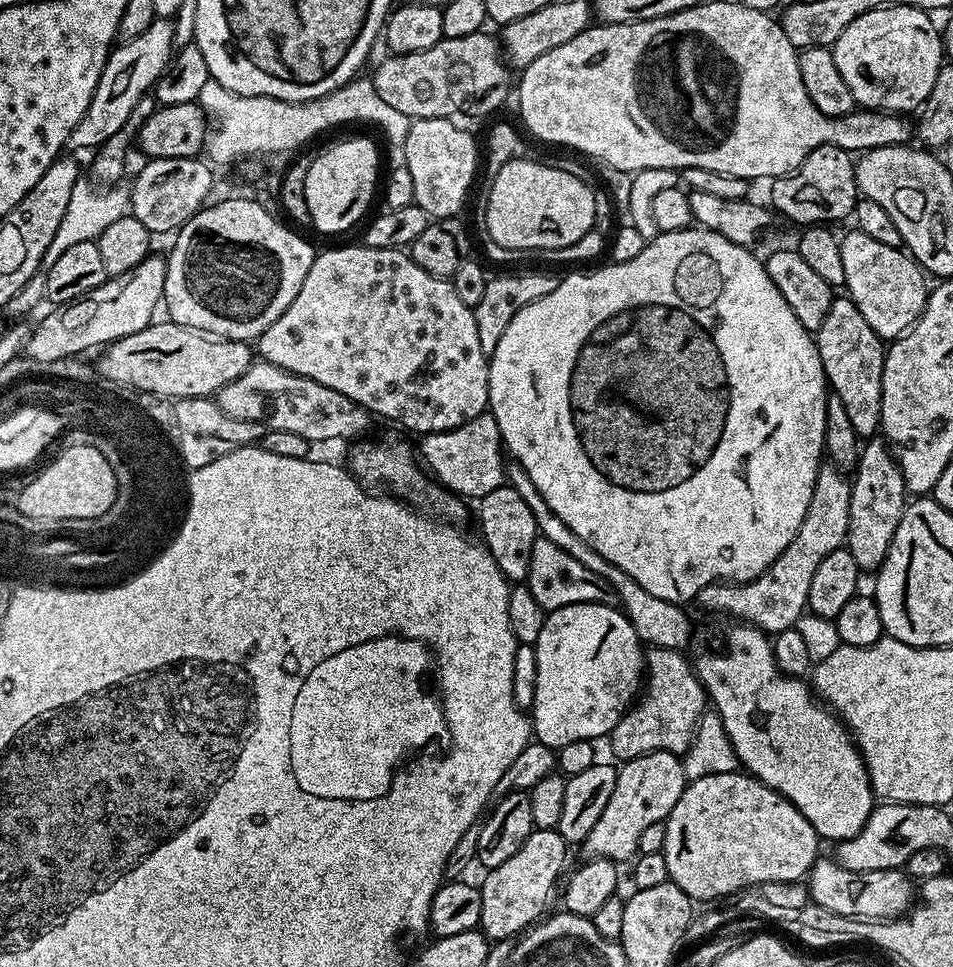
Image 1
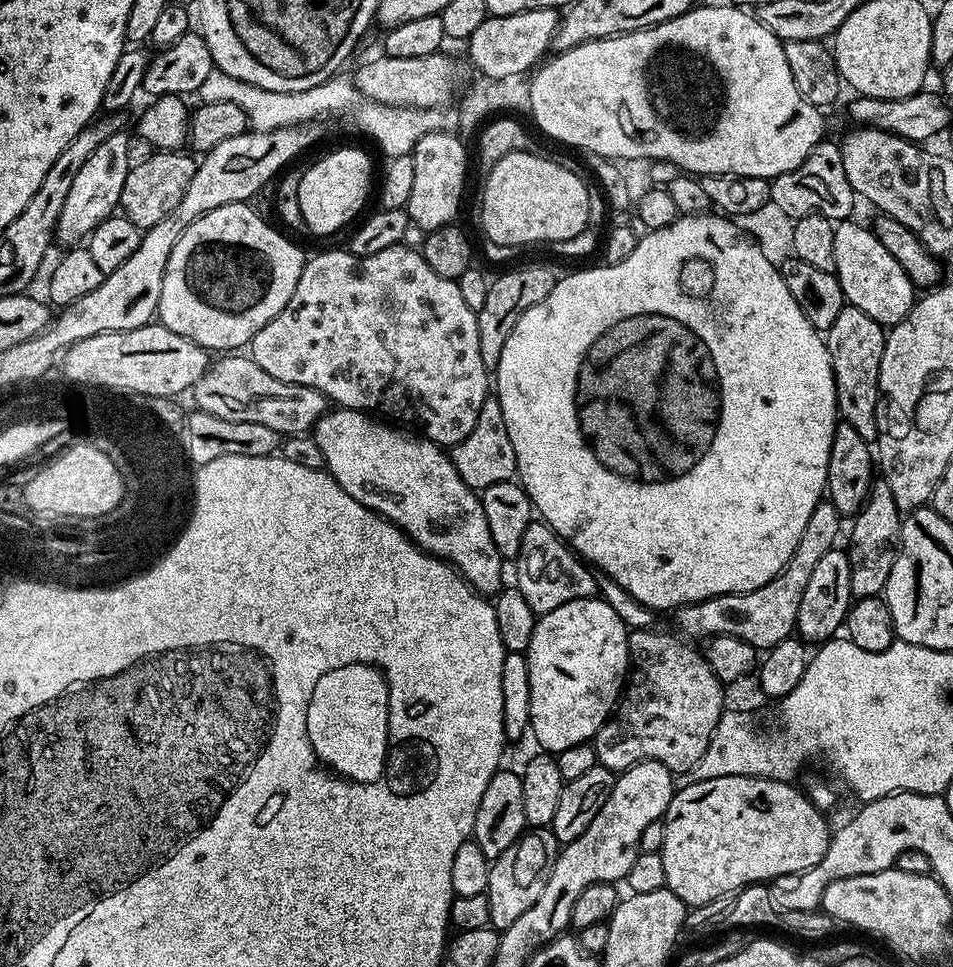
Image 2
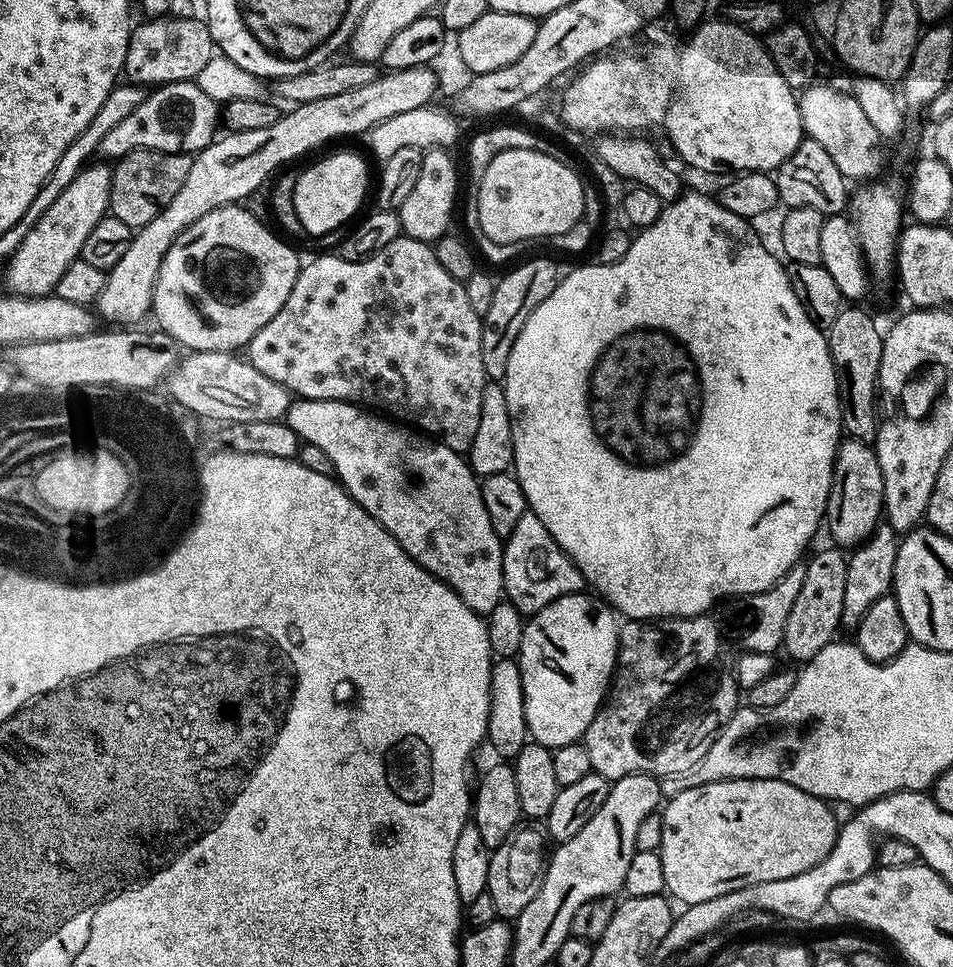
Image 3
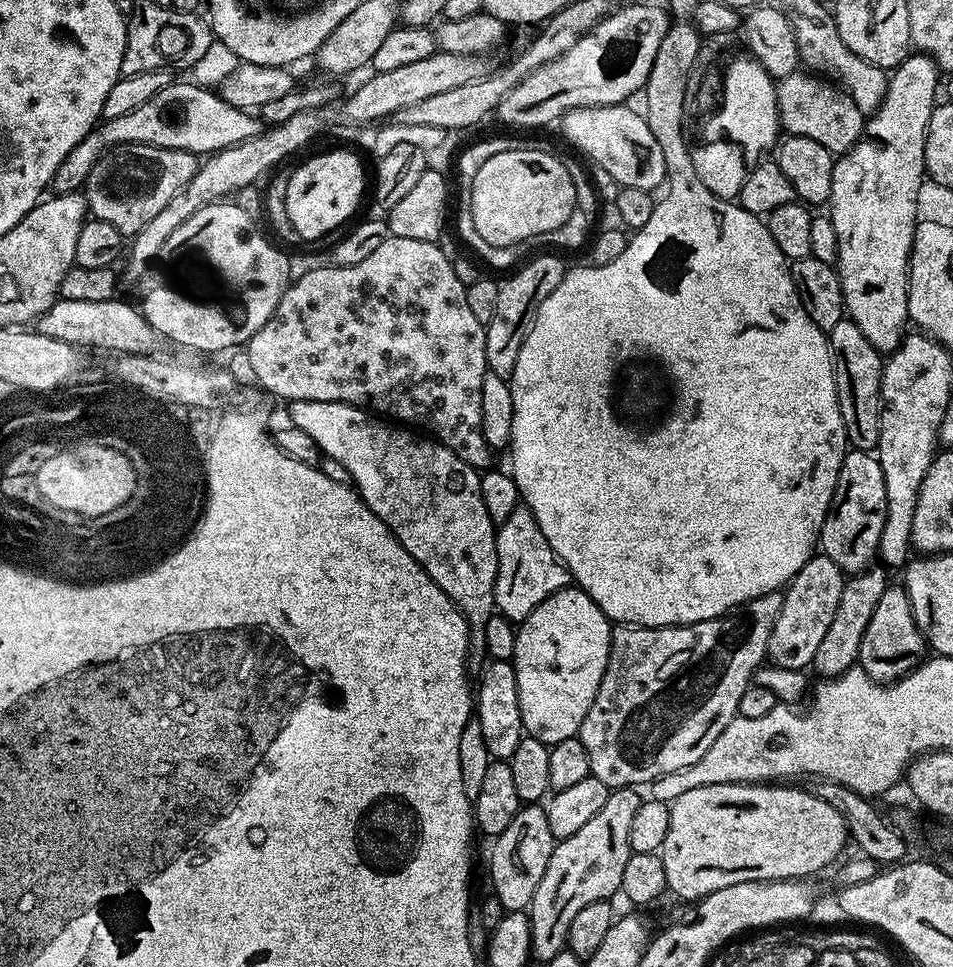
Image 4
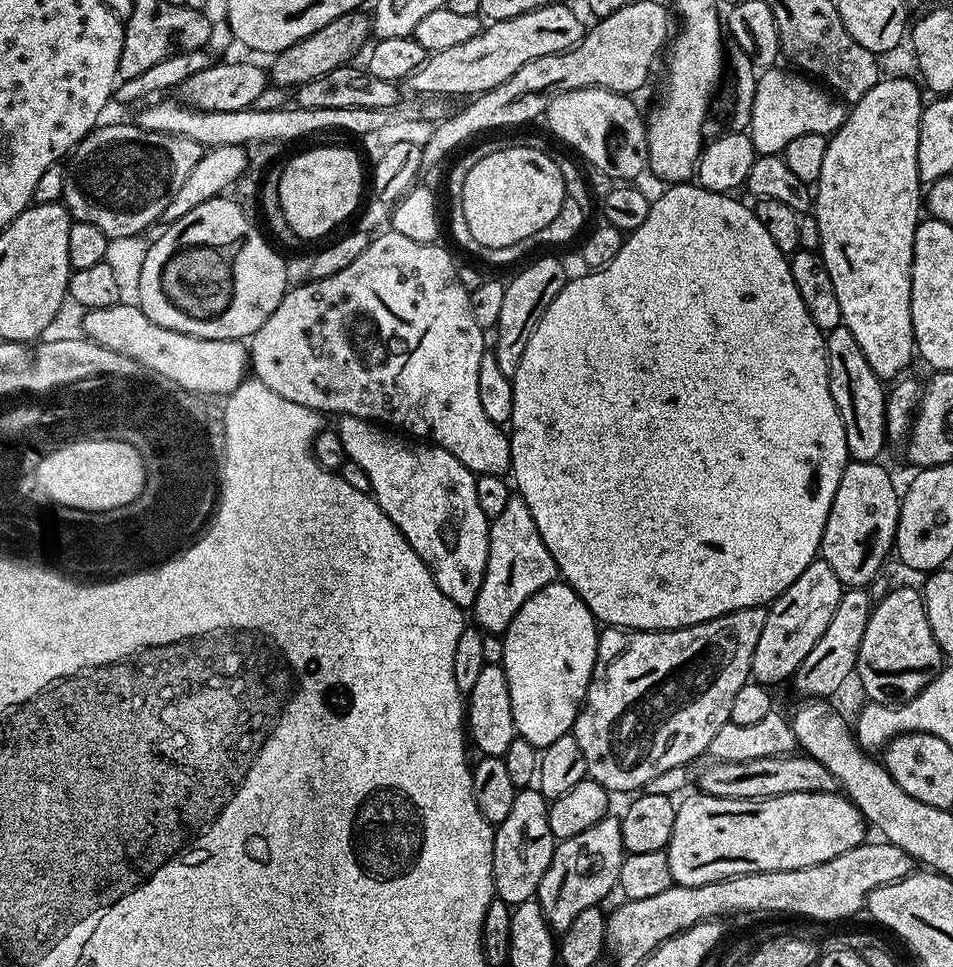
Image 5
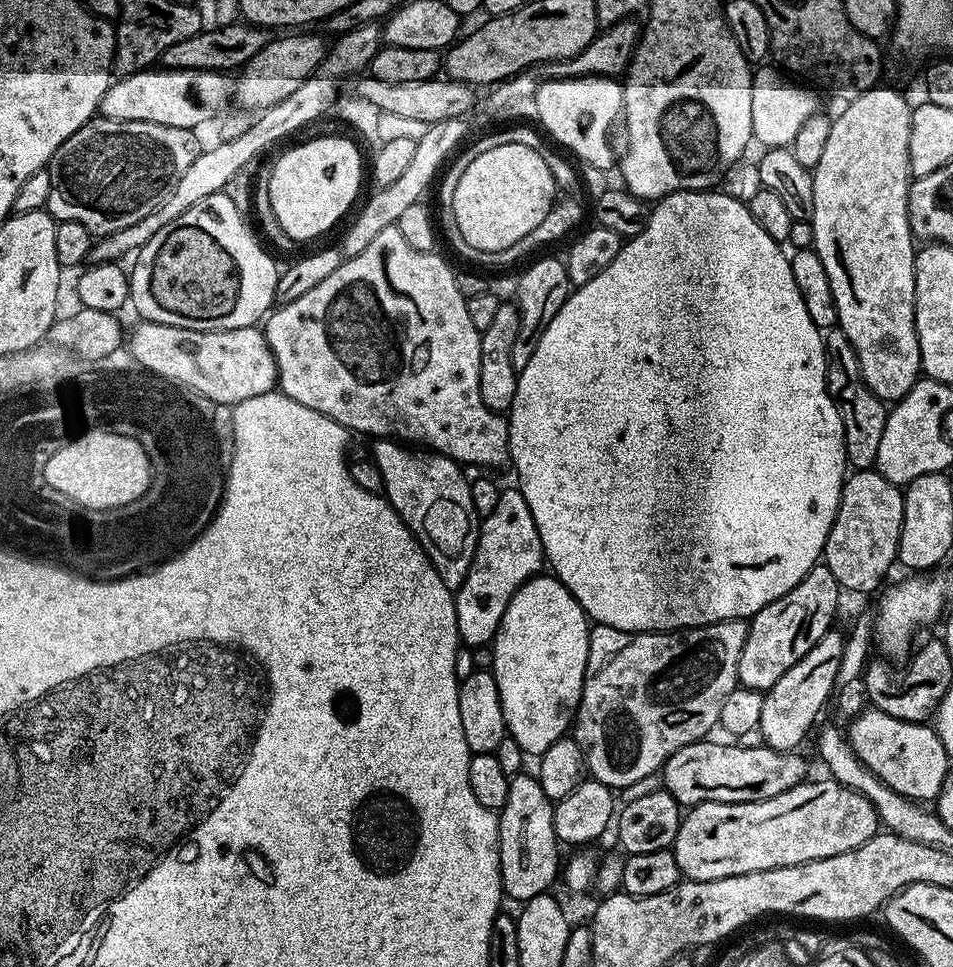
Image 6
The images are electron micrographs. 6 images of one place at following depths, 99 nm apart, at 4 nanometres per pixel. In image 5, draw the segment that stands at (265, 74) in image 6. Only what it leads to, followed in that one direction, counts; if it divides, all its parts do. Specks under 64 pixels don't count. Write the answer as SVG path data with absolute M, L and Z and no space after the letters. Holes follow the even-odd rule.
M357 10L342 14L334 18L334 22L322 26L322 30L310 34L310 38L302 38L302 42L294 42L294 46L275 53L273 60L276 61L273 62L272 68L270 67L271 83L277 84L280 88L292 90L310 82L310 78L330 74L330 70L338 70L342 65L349 63L353 59L352 55L360 47L363 49L369 40L369 17L363 11Z

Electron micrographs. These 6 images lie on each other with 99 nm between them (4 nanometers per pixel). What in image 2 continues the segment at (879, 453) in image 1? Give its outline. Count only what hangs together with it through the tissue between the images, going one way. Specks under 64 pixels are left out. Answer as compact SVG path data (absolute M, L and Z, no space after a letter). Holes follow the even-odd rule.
M883 478L877 479L863 506L851 521L852 533L849 534L846 545L850 562L850 590L853 597L880 596L883 593L900 543L901 519L902 513L894 502L894 494L890 494L890 486L886 486Z

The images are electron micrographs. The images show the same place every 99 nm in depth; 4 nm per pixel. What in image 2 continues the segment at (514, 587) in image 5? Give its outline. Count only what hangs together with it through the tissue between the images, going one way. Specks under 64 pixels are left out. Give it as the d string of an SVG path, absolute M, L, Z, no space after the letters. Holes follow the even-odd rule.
M543 522L529 524L526 534L522 534L522 546L514 567L514 587L522 592L527 605L536 614L558 610L558 606L571 600L586 600L597 595L593 569Z

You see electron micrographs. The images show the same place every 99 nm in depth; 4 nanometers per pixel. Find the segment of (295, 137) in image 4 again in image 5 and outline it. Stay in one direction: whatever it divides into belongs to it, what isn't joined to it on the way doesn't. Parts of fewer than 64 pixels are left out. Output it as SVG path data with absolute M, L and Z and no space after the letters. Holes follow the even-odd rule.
M549 2L546 6L518 14L514 18L491 21L481 27L474 38L462 42L462 46L449 46L446 50L429 54L426 62L422 62L422 66L408 76L406 88L420 98L480 96L496 86L502 86L502 82L539 56L557 55L575 47L583 39L585 31L586 24L580 21L574 9Z

